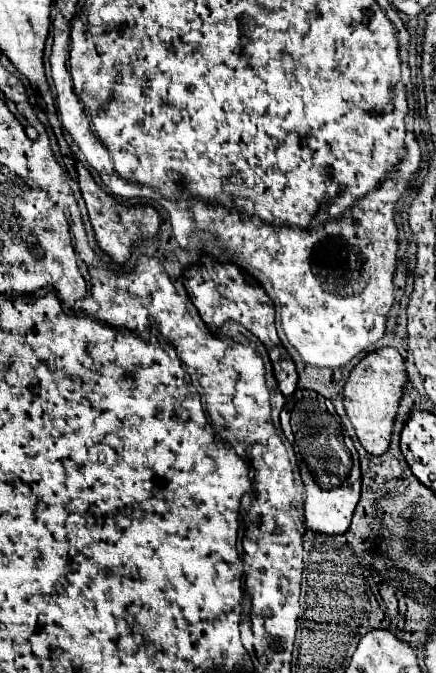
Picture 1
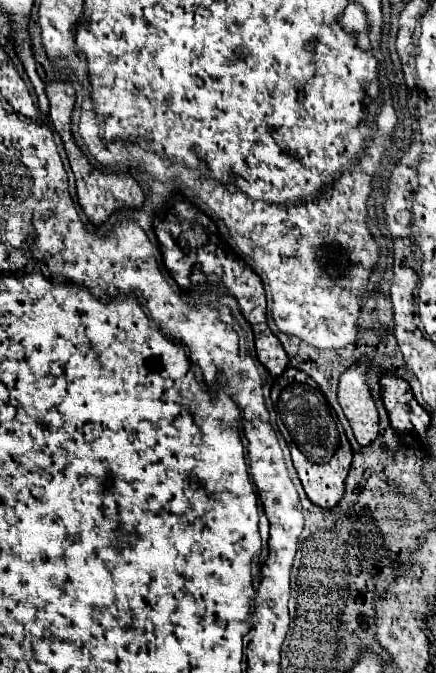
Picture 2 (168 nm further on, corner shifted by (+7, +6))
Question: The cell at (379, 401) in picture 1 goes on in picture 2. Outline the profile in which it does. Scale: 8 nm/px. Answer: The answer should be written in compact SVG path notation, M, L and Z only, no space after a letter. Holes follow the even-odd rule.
M360 360L340 376L338 384L338 402L360 446L368 446L378 436L378 410L368 386L368 370L368 362Z

